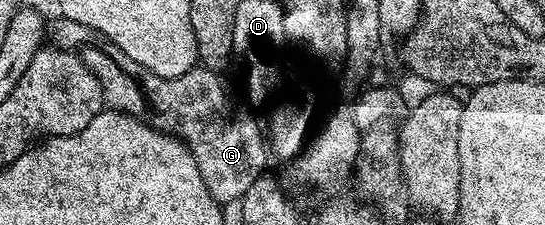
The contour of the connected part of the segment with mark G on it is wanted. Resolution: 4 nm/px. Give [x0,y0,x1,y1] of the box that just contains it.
[50,17,270,205]

